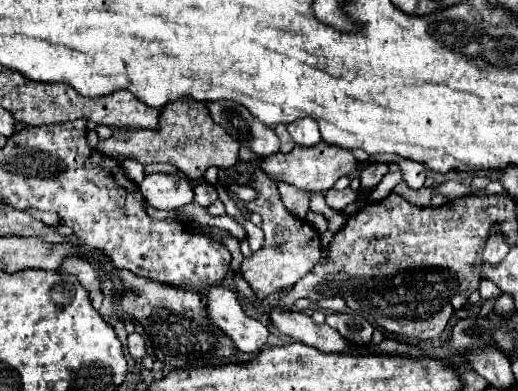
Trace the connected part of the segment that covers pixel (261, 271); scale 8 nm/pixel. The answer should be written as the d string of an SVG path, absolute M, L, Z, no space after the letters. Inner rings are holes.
M256 170L250 186L258 194L254 200L246 202L246 210L256 212L264 218L262 230L264 230L266 238L264 238L264 244L258 252L244 256L242 266L240 266L240 274L248 282L252 292L262 300L274 292L292 288L300 278L304 278L314 268L314 264L322 258L322 252L320 252L320 234L308 222L296 218L294 214L290 214L284 208L280 194L278 194L278 188L276 188L276 182L272 182L262 170Z

